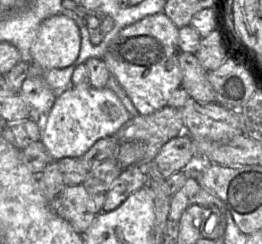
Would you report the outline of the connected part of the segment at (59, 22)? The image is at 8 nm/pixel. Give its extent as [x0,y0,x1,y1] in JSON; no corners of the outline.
[31,17,80,71]

